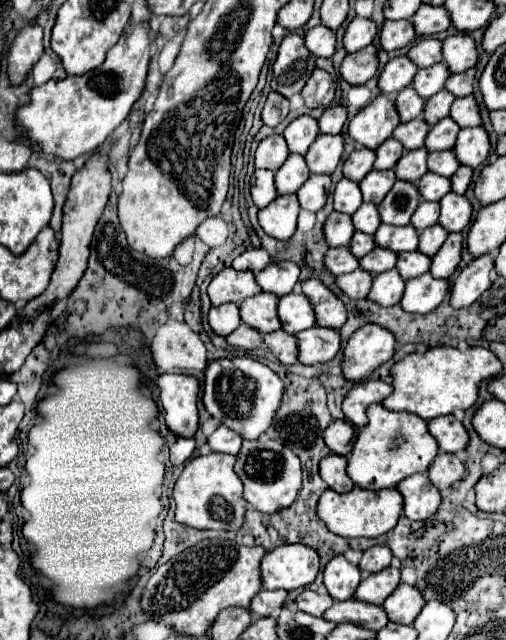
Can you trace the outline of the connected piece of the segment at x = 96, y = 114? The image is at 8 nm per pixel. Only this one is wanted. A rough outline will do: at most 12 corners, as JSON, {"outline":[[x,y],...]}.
{"outline":[[150,20],[92,74],[48,80],[16,124],[44,154],[102,146],[146,86]]}

